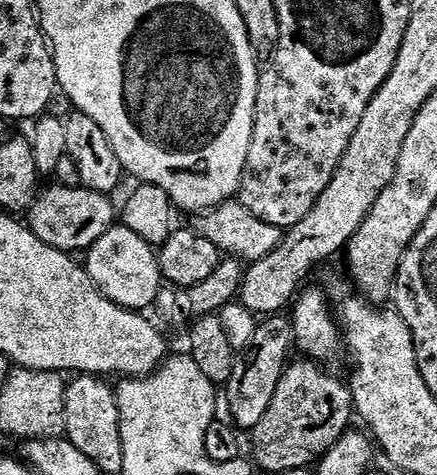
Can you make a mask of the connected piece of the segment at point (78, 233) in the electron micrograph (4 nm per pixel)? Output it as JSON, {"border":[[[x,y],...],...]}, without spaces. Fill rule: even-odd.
{"border":[[[51,185],[39,192],[26,212],[26,226],[46,245],[59,251],[88,250],[103,234],[114,226],[118,212],[109,196],[85,187]]]}

